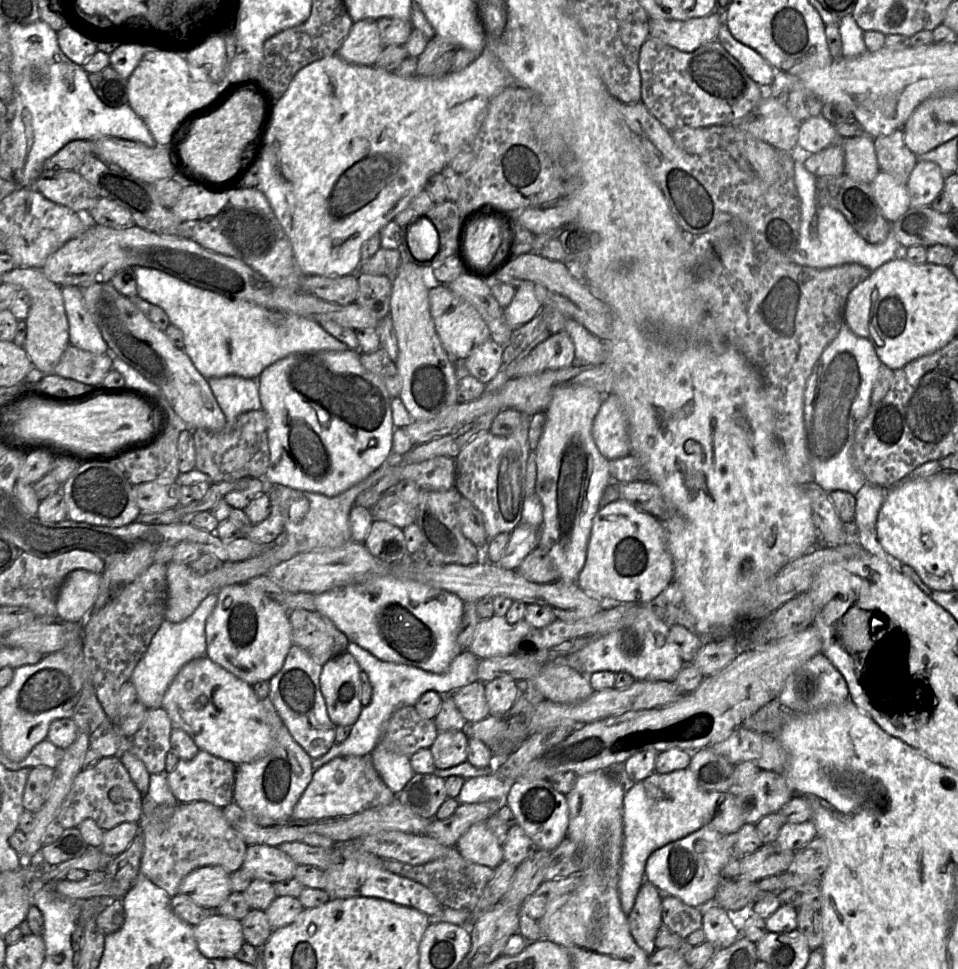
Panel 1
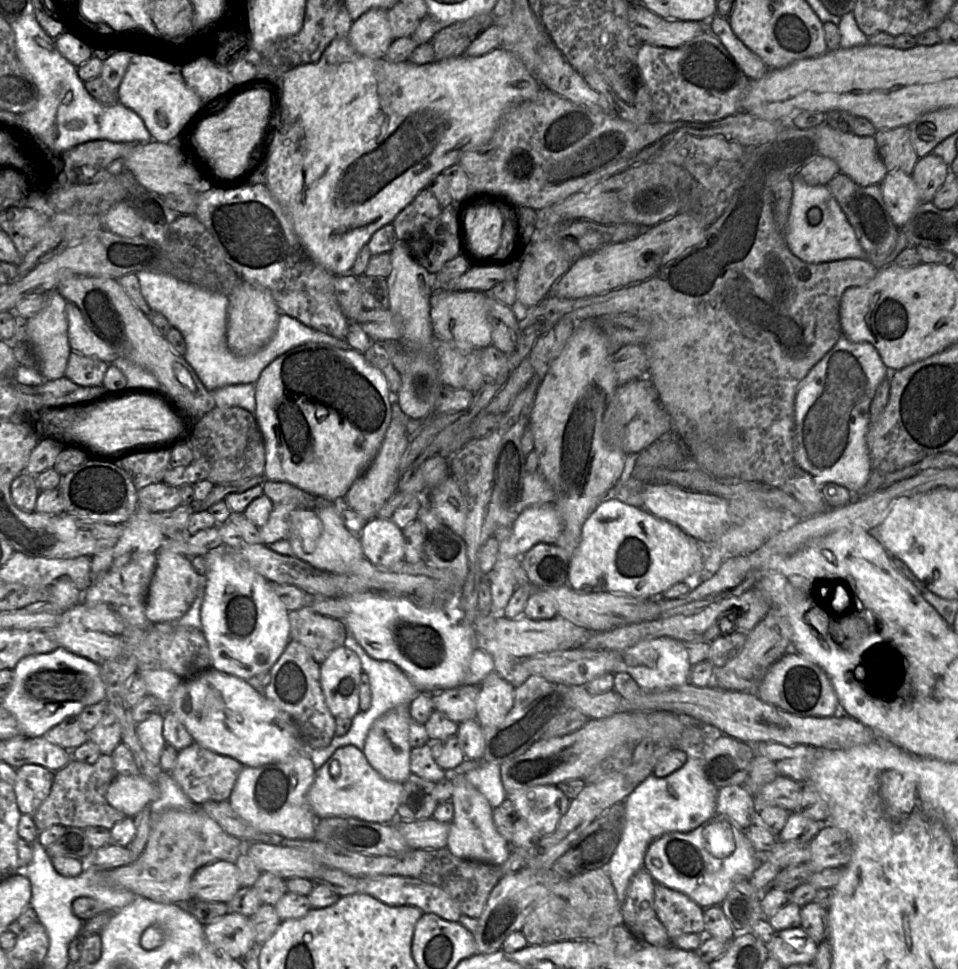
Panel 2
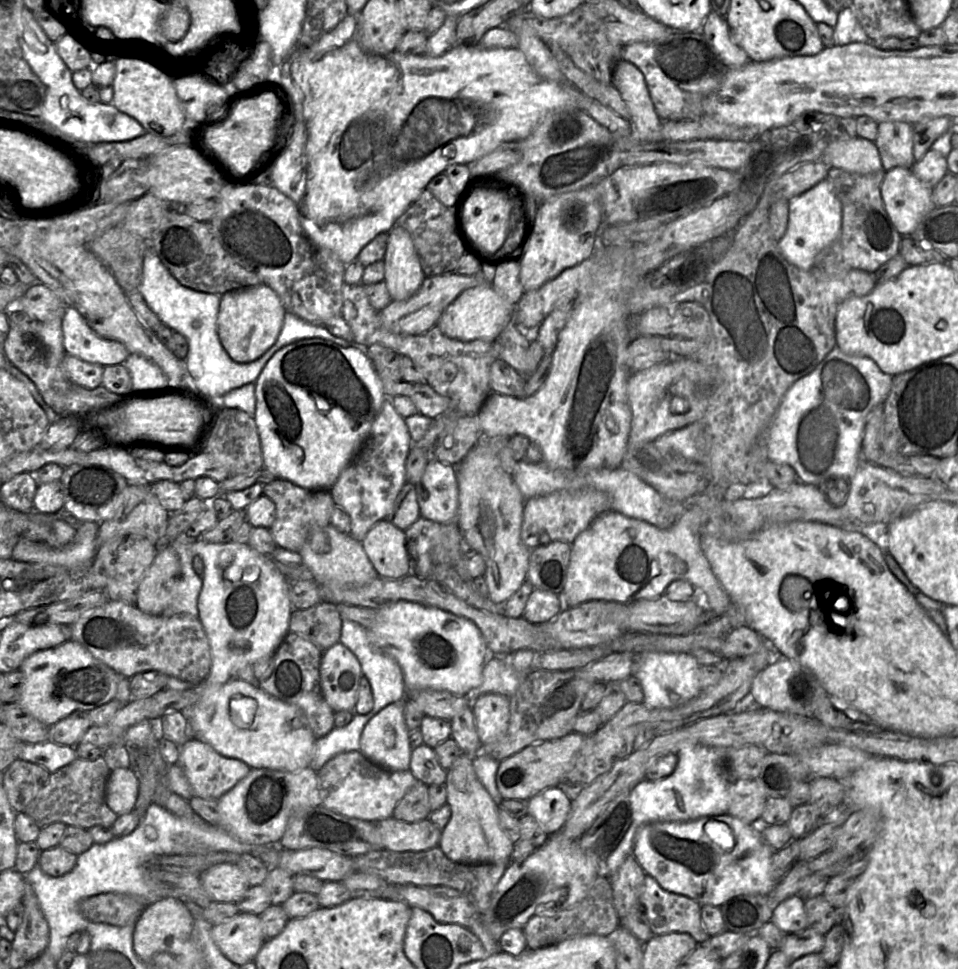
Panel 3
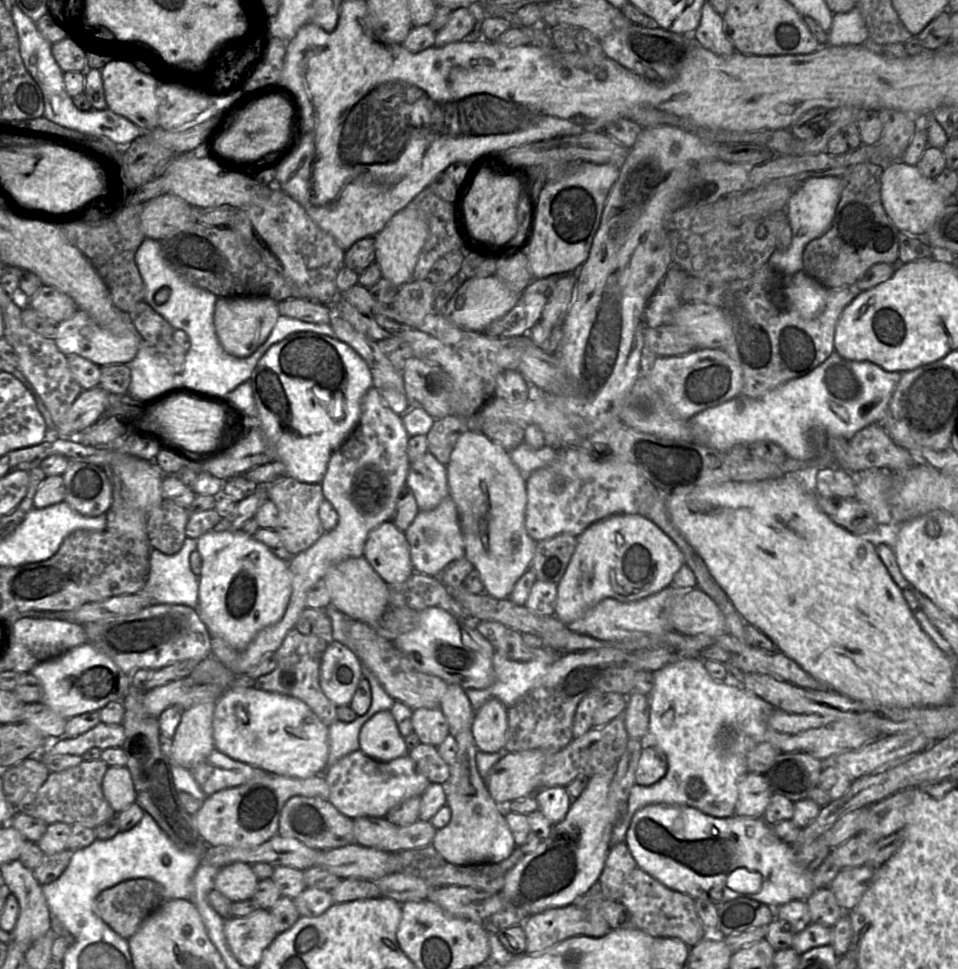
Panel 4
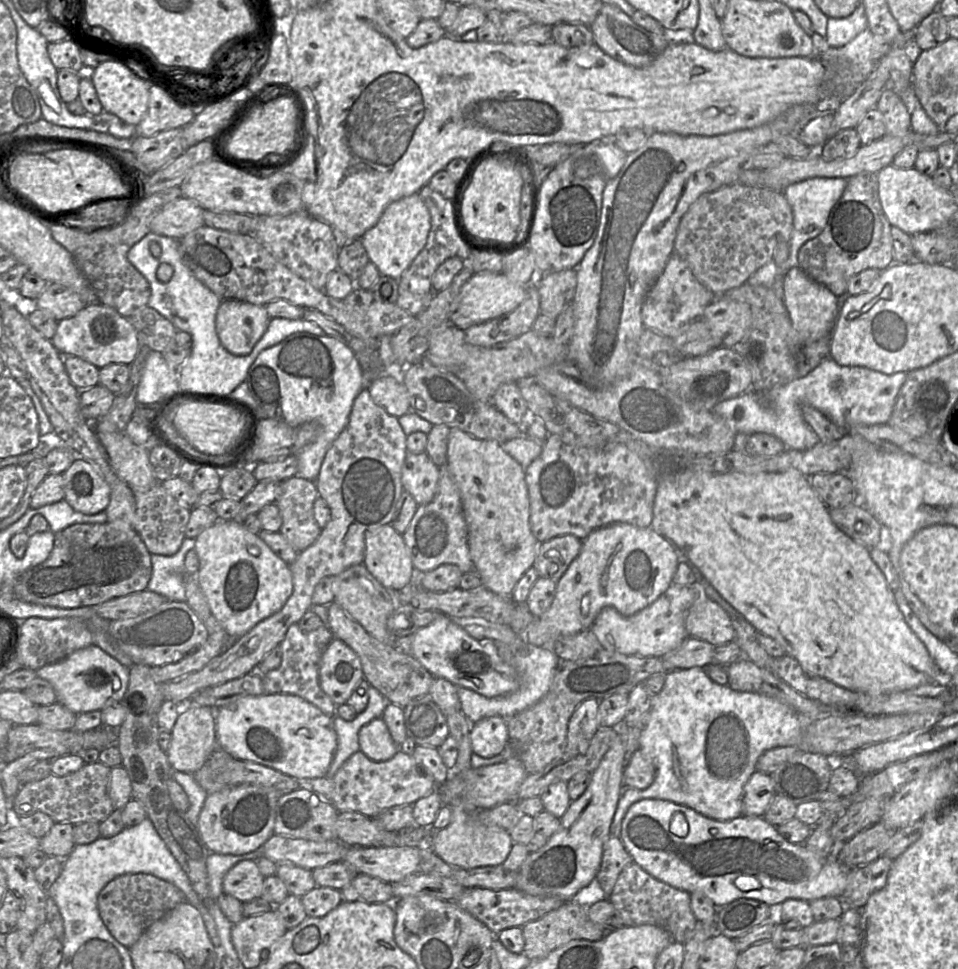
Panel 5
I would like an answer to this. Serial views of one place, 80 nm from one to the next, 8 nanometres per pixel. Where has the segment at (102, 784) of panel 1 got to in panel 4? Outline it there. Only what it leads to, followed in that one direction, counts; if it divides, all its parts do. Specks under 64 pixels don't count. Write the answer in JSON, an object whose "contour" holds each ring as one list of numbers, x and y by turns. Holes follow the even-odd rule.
{"contour":[[98,759,82,761,79,765,61,772,51,772,36,792,23,797,15,806,15,811,40,819,47,825,62,822,70,826,81,824,94,829,116,815,102,791,102,781,108,767,103,760]]}

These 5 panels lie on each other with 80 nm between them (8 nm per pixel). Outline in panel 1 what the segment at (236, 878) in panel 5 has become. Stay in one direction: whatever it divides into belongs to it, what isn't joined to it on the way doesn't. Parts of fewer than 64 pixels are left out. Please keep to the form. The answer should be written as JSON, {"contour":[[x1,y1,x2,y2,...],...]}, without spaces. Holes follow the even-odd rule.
{"contour":[[203,866,197,868,181,881,178,894,187,896,201,907,217,909,232,894,231,874,221,866]]}

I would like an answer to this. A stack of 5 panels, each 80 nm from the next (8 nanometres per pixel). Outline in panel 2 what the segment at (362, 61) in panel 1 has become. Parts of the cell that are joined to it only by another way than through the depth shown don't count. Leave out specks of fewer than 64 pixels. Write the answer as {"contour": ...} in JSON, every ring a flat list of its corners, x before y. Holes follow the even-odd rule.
{"contour":[[369,9,352,22,347,38,359,54,370,58,384,58,394,40,388,9]]}

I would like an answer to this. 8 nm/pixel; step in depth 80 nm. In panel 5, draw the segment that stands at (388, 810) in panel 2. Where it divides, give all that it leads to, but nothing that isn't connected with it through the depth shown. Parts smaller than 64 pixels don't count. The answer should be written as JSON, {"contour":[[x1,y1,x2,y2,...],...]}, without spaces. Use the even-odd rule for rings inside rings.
{"contour":[[359,750,343,763,332,781,334,795,331,803,338,812,356,812,370,818,394,806,413,805,436,789,429,771,418,765,412,755,400,750,387,761,373,761]]}

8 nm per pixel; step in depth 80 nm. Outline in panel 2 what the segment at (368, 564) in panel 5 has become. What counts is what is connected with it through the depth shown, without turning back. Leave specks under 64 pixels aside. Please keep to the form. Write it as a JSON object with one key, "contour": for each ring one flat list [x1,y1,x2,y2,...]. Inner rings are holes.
{"contour":[[373,518,360,533,364,557,382,569,391,569,405,561,402,530,392,522]]}

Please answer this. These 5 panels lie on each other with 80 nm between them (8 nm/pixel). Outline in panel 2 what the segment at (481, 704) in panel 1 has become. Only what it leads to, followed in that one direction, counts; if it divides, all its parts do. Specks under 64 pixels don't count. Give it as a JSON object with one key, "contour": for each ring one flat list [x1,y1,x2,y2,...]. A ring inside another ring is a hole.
{"contour":[[462,685,431,694,434,711,444,713,450,720,457,723,476,719,479,690,479,686]]}

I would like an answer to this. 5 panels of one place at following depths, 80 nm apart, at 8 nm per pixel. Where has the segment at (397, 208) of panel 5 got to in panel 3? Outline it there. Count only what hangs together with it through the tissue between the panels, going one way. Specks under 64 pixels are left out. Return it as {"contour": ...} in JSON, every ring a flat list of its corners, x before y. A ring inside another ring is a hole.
{"contour":[[395,225,388,232,383,262,384,282,393,301,412,297,426,278,412,238,400,226]]}

